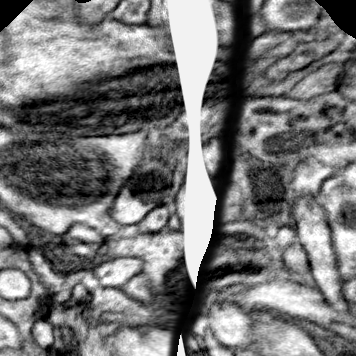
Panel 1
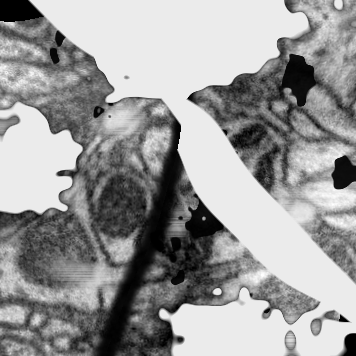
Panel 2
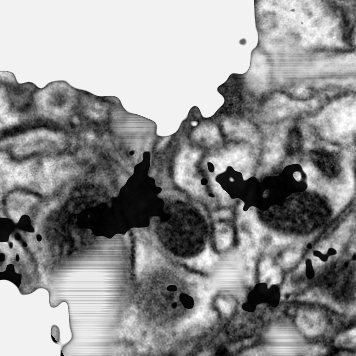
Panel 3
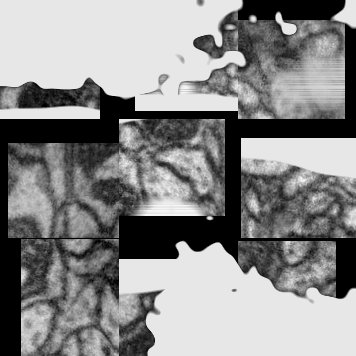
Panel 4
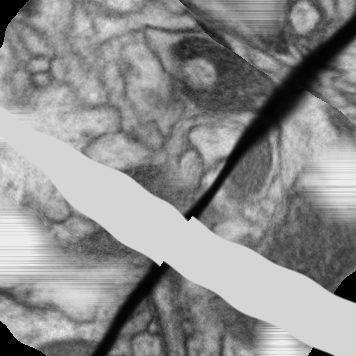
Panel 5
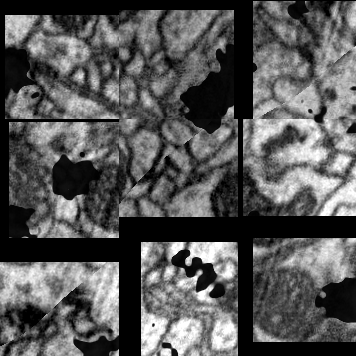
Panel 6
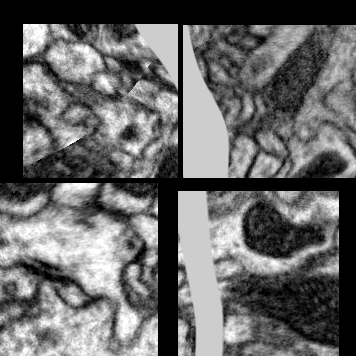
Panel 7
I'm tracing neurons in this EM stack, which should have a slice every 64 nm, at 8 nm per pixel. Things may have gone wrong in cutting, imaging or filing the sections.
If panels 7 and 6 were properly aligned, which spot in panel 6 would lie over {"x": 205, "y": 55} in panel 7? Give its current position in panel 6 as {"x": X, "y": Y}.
{"x": 119, "y": 78}

